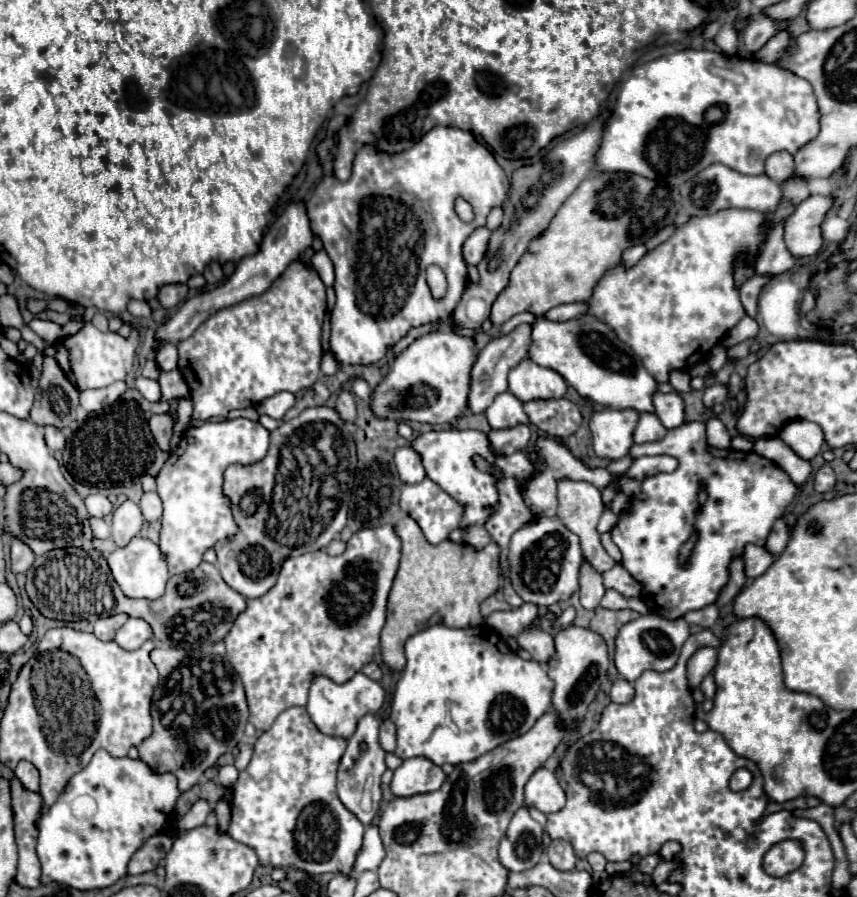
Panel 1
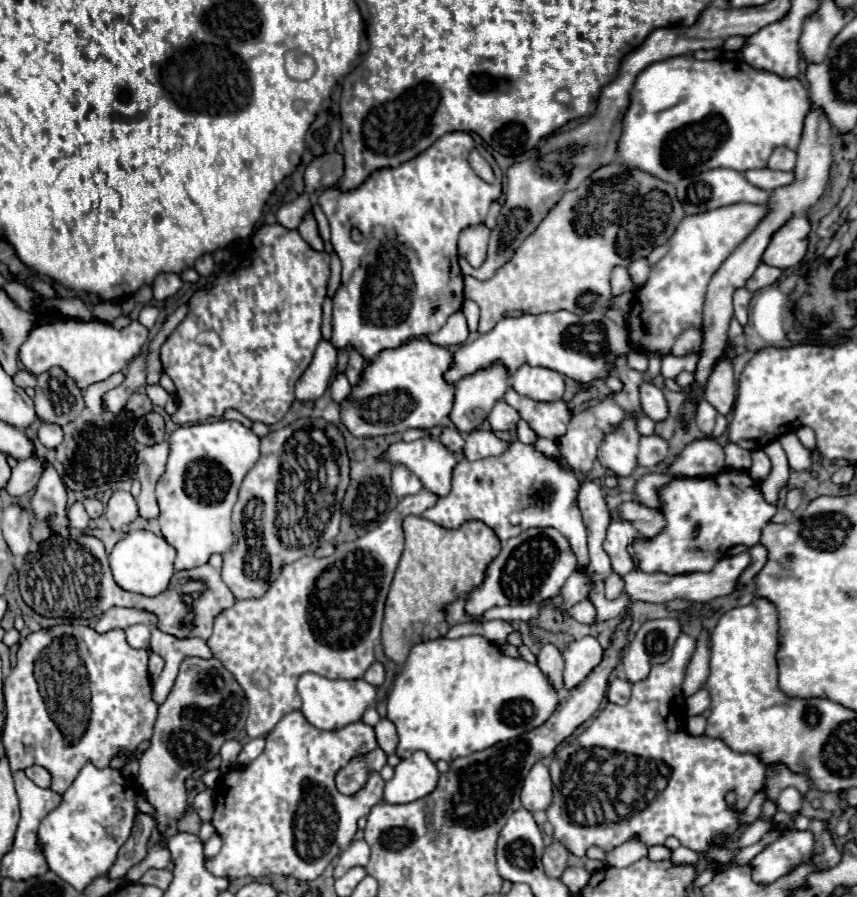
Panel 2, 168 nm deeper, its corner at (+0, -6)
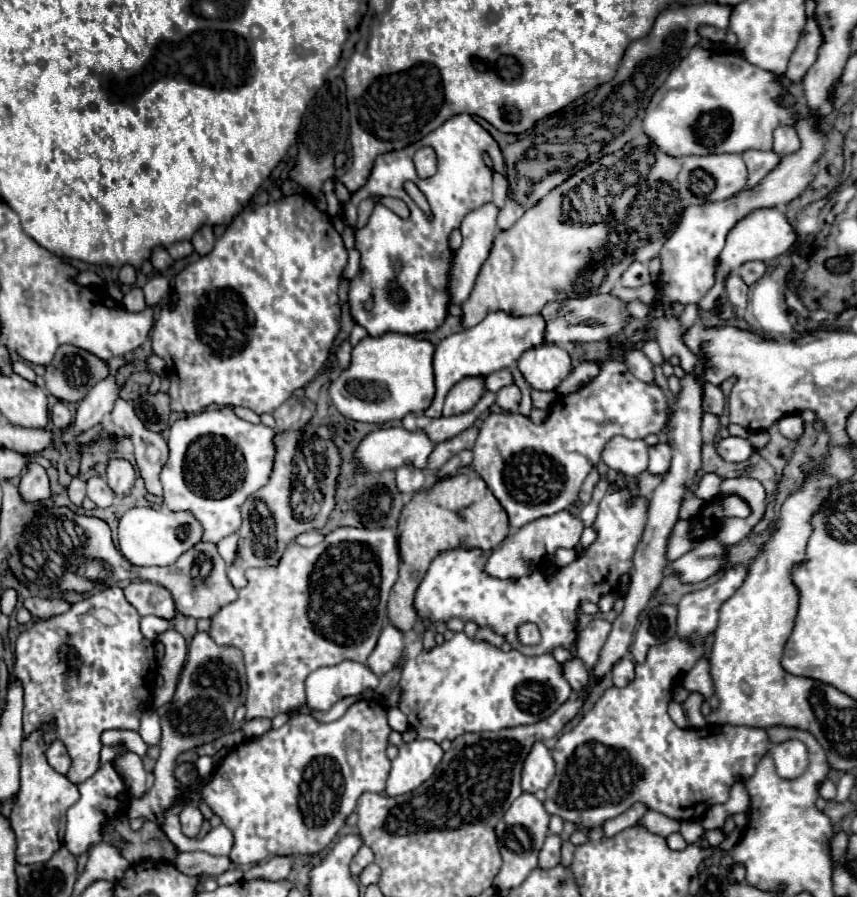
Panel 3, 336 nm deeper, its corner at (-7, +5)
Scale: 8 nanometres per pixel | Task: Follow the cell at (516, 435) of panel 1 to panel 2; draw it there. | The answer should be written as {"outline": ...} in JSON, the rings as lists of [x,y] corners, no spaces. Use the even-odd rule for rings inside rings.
{"outline":[[[474,430],[466,438],[464,454],[466,454],[466,460],[482,460],[482,458],[490,458],[490,456],[500,456],[508,448],[510,448],[510,442],[498,438],[494,432]]]}

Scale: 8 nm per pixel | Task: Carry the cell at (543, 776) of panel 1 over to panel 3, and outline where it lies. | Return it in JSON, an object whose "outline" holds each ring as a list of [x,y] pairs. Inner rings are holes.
{"outline":[[[537,741],[523,763],[521,787],[527,793],[535,793],[539,789],[545,789],[551,783],[553,775],[555,775],[555,761],[551,757],[551,751],[541,741]]]}

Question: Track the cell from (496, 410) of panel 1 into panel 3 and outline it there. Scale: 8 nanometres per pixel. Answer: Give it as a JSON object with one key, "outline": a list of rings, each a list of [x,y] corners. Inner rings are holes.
{"outline":[[[507,385],[507,387],[499,389],[499,393],[497,393],[497,405],[503,411],[515,411],[519,401],[521,401],[521,391],[517,385]]]}

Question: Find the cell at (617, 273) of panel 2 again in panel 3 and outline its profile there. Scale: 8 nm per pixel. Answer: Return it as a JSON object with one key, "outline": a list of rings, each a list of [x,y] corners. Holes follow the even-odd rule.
{"outline":[[[613,437],[601,453],[601,461],[627,477],[639,477],[647,469],[647,443],[641,439],[627,439],[627,437]]]}

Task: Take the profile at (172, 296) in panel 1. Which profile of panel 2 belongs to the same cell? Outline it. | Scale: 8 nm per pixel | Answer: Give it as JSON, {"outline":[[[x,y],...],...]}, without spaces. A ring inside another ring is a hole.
{"outline":[[[160,274],[160,276],[156,276],[156,280],[152,284],[154,300],[156,302],[162,302],[162,300],[174,296],[180,288],[182,288],[180,276],[176,276],[176,274]]]}

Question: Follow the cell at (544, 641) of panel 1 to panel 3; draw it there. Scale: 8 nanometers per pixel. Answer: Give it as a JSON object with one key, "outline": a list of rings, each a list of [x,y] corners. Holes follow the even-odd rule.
{"outline":[[[577,657],[563,663],[563,671],[565,671],[565,677],[575,693],[581,693],[589,685],[589,671]]]}

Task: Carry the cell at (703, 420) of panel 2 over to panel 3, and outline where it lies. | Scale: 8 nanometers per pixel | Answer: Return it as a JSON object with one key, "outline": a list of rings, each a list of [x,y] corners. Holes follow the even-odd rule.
{"outline":[[[707,413],[703,415],[703,425],[701,425],[701,433],[703,433],[703,443],[713,443],[719,431],[719,417]]]}

